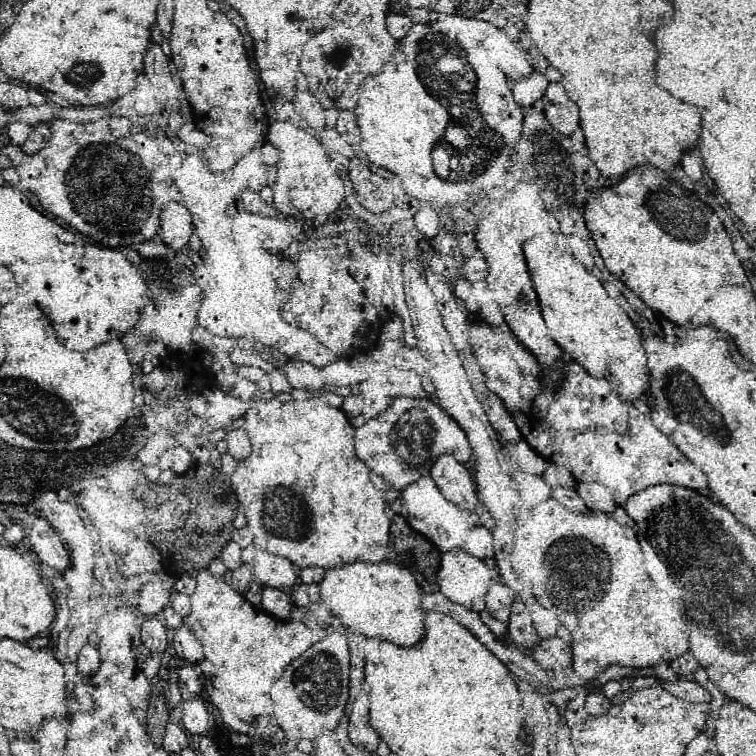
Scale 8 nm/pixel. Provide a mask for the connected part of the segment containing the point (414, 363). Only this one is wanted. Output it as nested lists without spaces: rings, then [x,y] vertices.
[[[408,347],[408,361],[400,361],[400,357],[396,355],[396,359],[394,359],[394,365],[398,367],[398,369],[410,369],[410,371],[416,371],[416,373],[420,373],[420,375],[424,375],[426,373],[426,361],[424,361],[424,355],[414,347]]]

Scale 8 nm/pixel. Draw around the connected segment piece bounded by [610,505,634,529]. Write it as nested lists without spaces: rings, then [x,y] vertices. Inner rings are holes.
[[[616,505],[616,509],[612,509],[612,513],[610,513],[610,517],[616,521],[616,523],[620,523],[620,525],[624,525],[624,527],[634,527],[634,521],[626,515],[626,511],[620,507],[620,505]]]

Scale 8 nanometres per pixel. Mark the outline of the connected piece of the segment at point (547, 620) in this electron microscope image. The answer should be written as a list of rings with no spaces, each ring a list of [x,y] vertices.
[[[534,607],[532,611],[532,623],[534,623],[534,629],[538,633],[538,637],[552,637],[554,635],[554,629],[556,629],[556,623],[550,615],[548,609],[544,607]]]

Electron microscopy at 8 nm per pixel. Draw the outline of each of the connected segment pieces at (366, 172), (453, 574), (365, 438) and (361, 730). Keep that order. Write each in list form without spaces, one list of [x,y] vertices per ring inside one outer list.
[[[354,157],[350,161],[348,171],[350,171],[352,189],[354,189],[360,205],[364,205],[372,213],[384,213],[392,205],[394,195],[392,195],[390,183],[386,179],[378,177],[376,173],[372,173],[366,163],[362,163],[358,157]]]
[[[450,551],[442,555],[438,585],[450,601],[480,613],[484,609],[484,593],[496,577],[497,570],[484,565],[480,557],[466,551]]]
[[[396,397],[384,413],[368,419],[366,425],[358,429],[356,447],[358,459],[398,491],[424,477],[440,455],[448,453],[458,463],[466,463],[472,457],[472,445],[468,445],[464,431],[442,411],[442,407],[434,399],[412,397]]]
[[[358,693],[350,705],[350,725],[348,725],[350,741],[368,751],[376,751],[380,737],[368,725],[368,699],[364,693]]]

